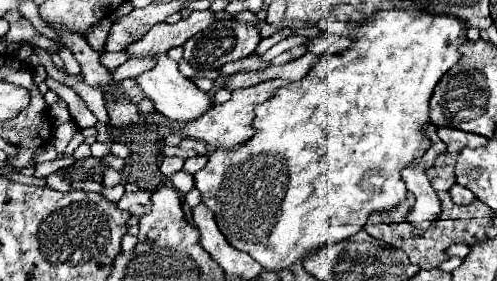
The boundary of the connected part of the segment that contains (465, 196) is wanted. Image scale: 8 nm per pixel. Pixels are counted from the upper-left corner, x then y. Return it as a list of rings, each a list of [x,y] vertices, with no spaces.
[[[453,185],[451,187],[451,191],[449,191],[451,195],[453,195],[453,201],[457,201],[457,203],[469,203],[471,199],[475,199],[471,193],[471,189],[467,191],[467,187],[463,187],[463,185]]]

